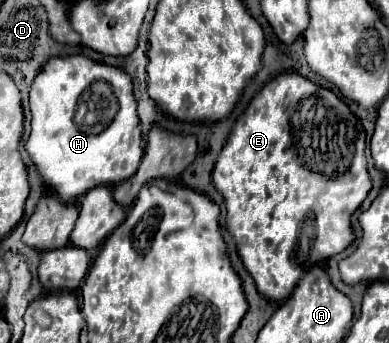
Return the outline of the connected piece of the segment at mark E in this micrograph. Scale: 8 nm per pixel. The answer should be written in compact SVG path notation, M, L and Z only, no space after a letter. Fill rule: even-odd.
M295 71L279 73L263 85L235 121L217 157L213 185L225 197L227 229L259 293L271 297L271 301L285 301L311 265L341 253L353 241L351 215L371 189L365 157L365 129L331 89L323 89Z

